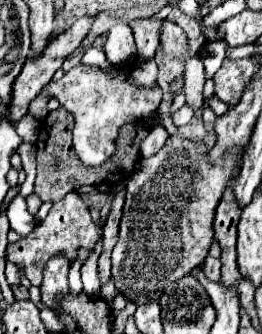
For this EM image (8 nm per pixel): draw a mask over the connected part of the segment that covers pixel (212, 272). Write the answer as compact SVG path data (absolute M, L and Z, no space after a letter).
M207 256L207 258L205 258L203 268L205 268L205 272L207 272L207 278L209 278L209 280L219 280L219 278L221 278L221 260L219 260L219 258Z

